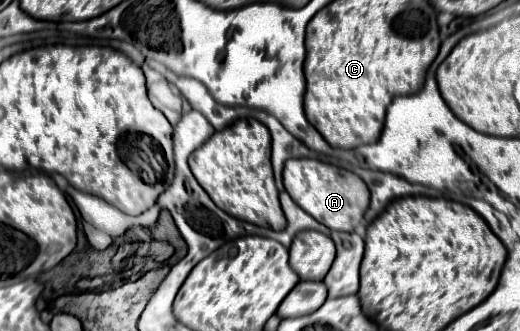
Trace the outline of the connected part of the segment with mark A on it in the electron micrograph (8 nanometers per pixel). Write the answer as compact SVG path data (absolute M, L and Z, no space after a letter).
M318 159L286 161L284 187L306 213L310 213L316 221L324 223L328 229L336 231L354 231L364 221L364 213L370 205L370 191L356 173Z

